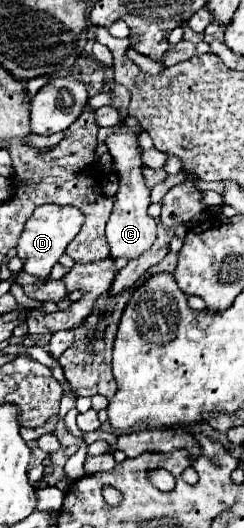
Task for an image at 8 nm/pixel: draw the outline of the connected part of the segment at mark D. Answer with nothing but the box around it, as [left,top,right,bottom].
[16,205,84,279]

